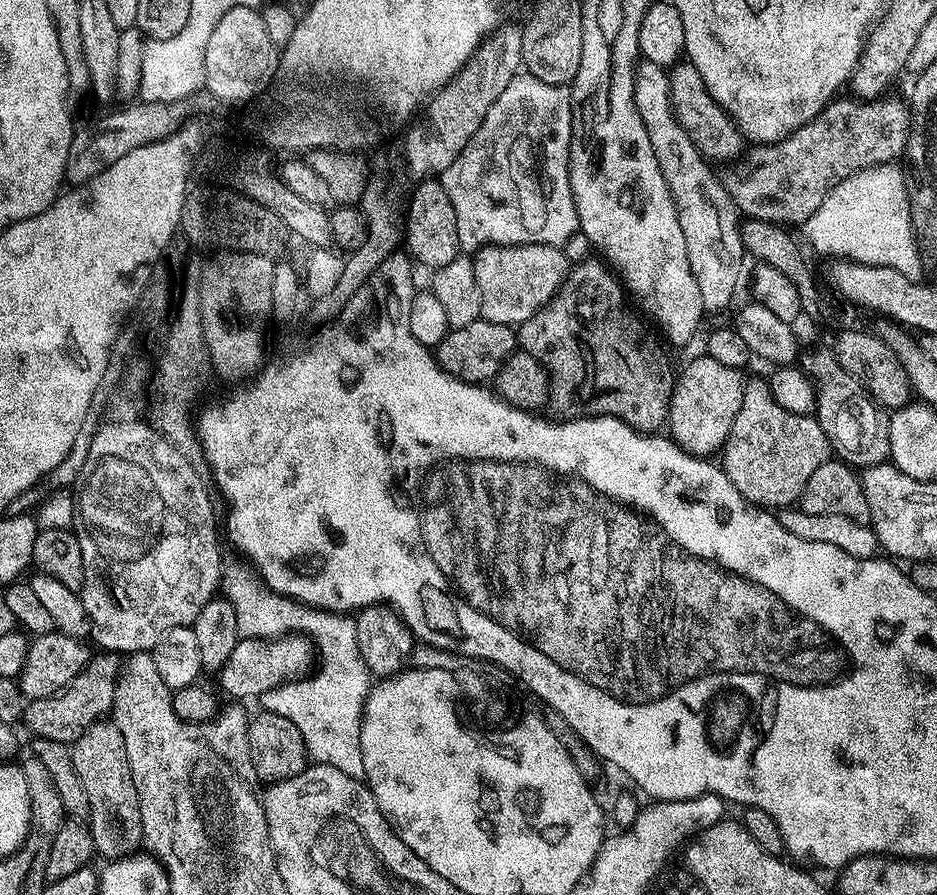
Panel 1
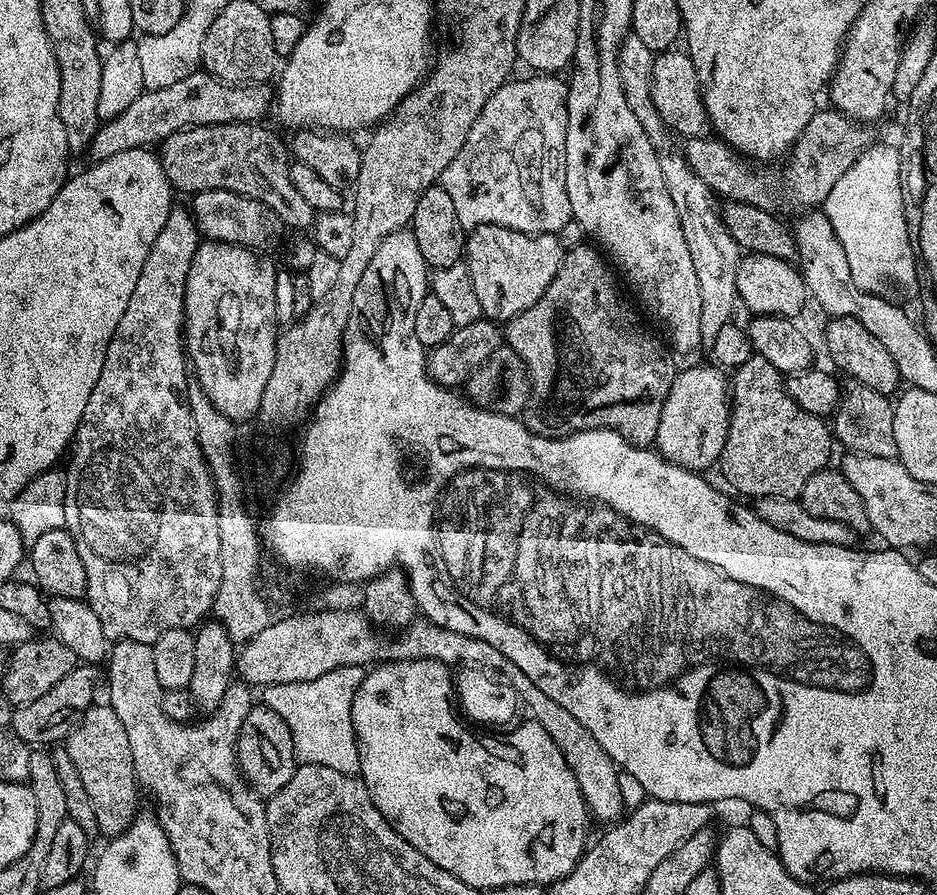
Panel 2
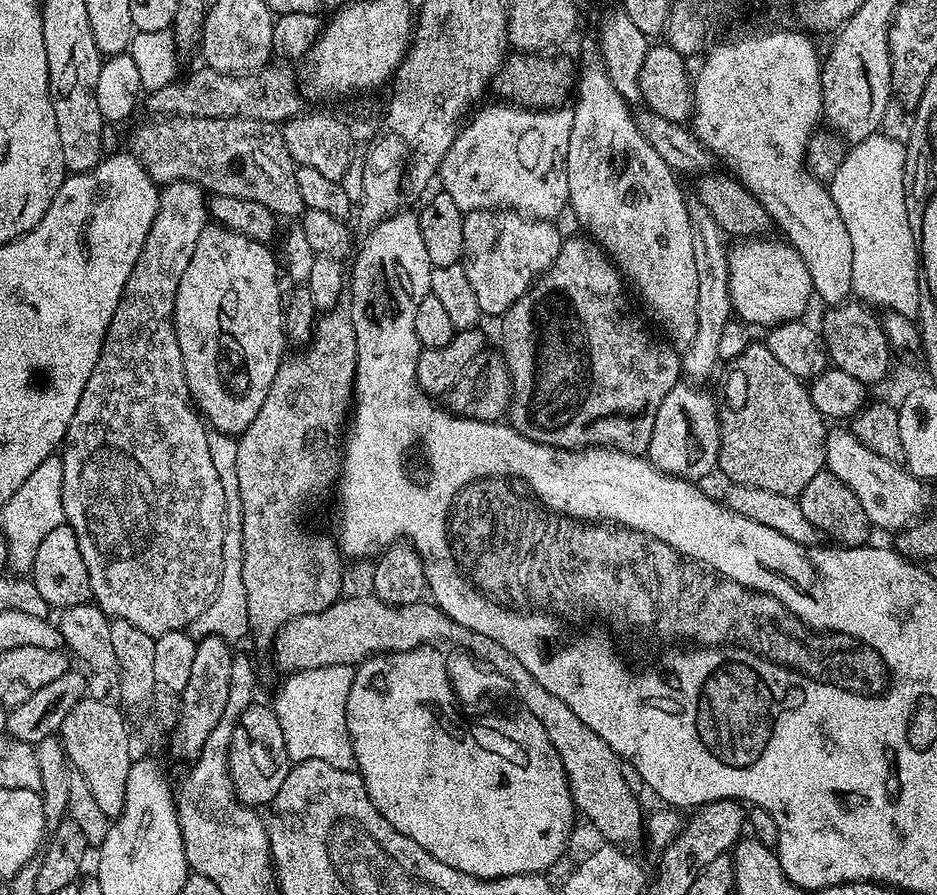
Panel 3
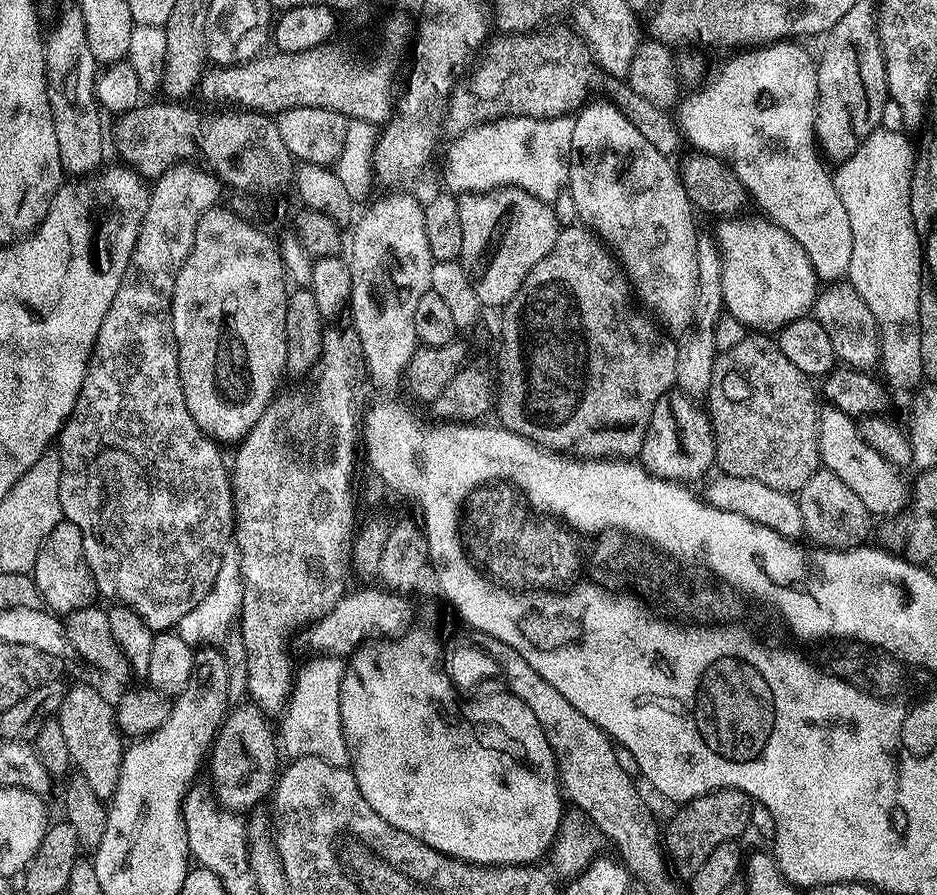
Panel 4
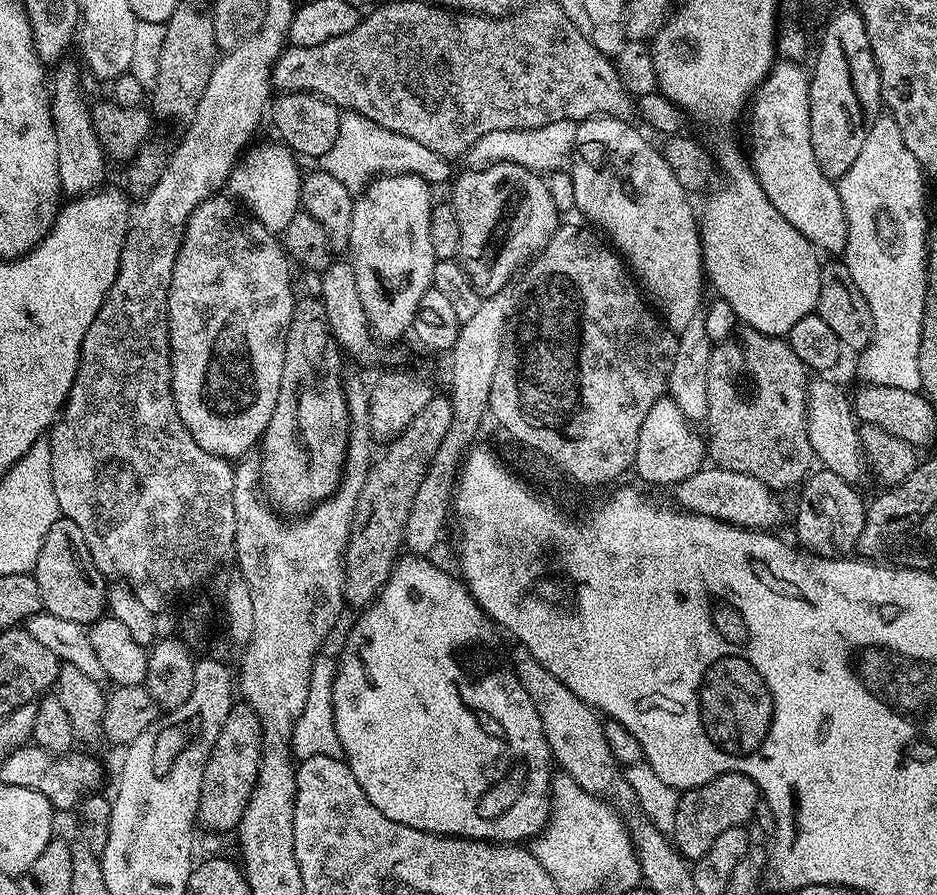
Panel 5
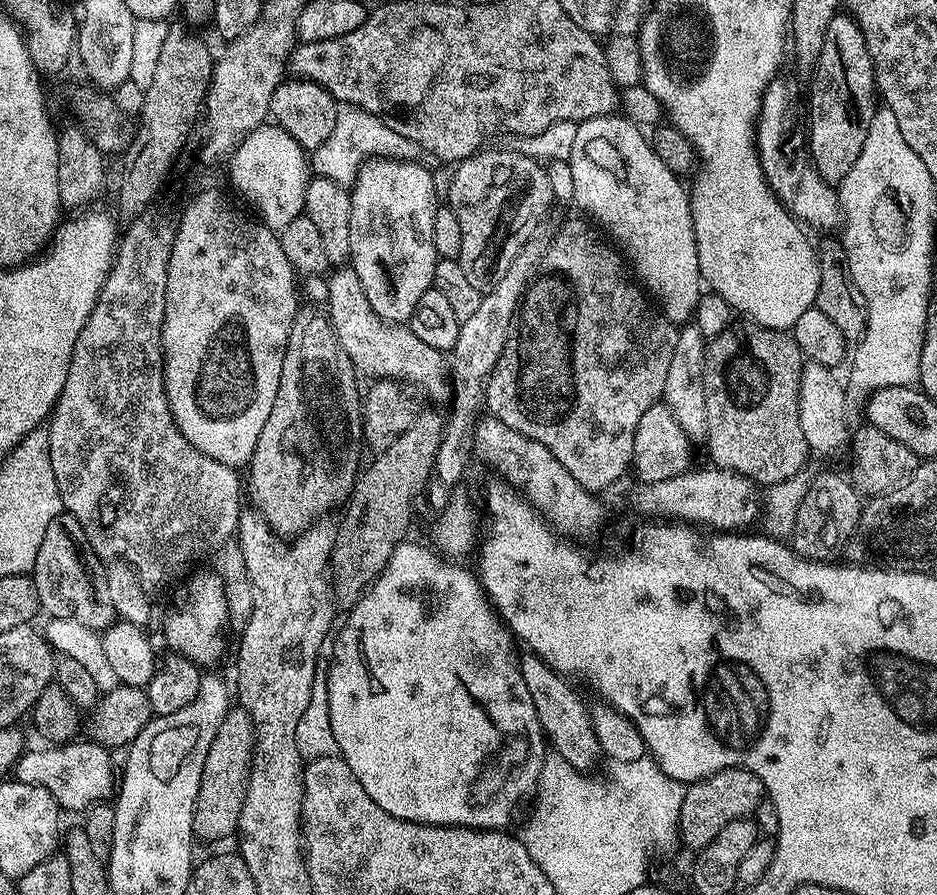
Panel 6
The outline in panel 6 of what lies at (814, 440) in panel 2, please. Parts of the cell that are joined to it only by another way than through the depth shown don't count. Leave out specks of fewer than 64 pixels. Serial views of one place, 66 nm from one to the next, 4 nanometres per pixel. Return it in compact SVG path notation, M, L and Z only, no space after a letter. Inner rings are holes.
M740 322L722 330L707 341L704 350L704 389L706 390L706 447L712 455L711 463L717 468L742 474L753 485L771 486L801 473L800 467L810 457L810 449L798 422L800 375L806 357L800 351L795 335L778 328L764 328L761 324Z

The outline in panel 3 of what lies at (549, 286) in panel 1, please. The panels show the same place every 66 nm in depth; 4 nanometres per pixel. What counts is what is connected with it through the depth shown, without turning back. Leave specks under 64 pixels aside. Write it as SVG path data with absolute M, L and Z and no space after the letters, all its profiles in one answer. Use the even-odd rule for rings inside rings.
M489 206L467 213L462 263L481 313L485 317L499 318L508 312L514 302L532 289L554 258L558 258L561 243L555 223L529 218L516 210L497 210Z

